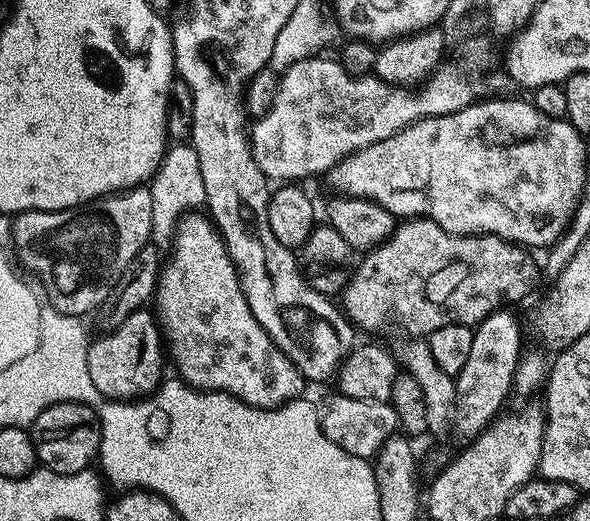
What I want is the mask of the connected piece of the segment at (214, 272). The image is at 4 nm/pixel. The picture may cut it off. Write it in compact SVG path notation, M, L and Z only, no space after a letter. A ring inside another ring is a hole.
M184 214L180 217L179 223L175 227L175 233L171 237L172 257L168 260L168 265L161 267L158 272L158 279L155 282L154 304L156 302L156 310L154 309L154 320L158 325L158 332L162 337L163 347L166 349L167 359L176 367L175 375L179 377L189 388L194 388L202 392L225 392L234 398L238 398L243 404L249 404L255 408L281 408L283 404L287 404L290 400L295 400L301 395L300 392L306 387L306 381L300 375L300 371L294 366L294 362L290 362L290 358L286 358L286 354L282 354L282 350L278 350L278 346L268 337L266 330L262 330L262 326L258 322L258 318L254 318L254 314L250 310L250 306L244 297L244 291L240 288L240 275L236 272L231 260L228 259L228 247L224 244L224 240L216 231L211 219L207 215L192 216L196 214Z

